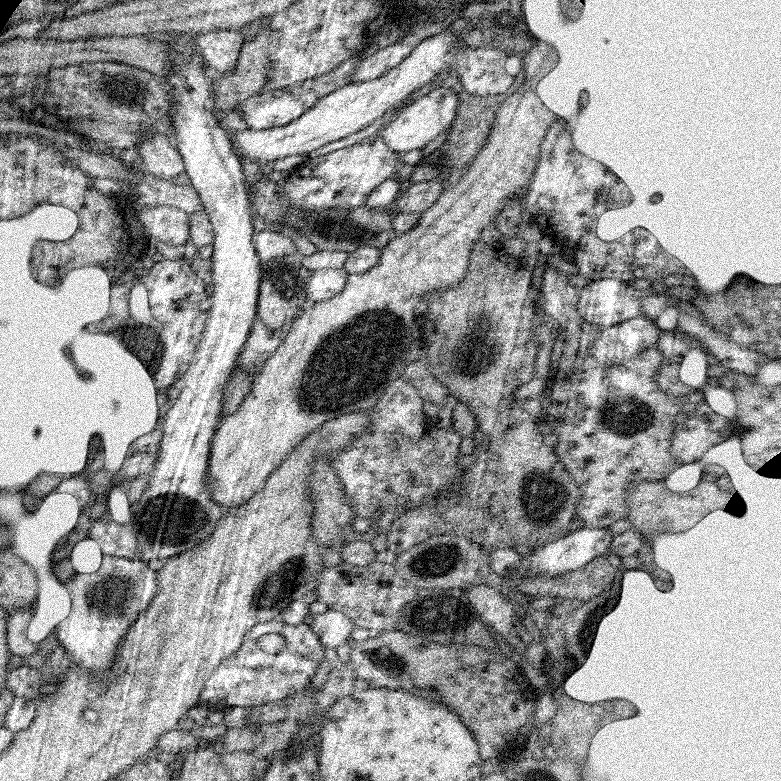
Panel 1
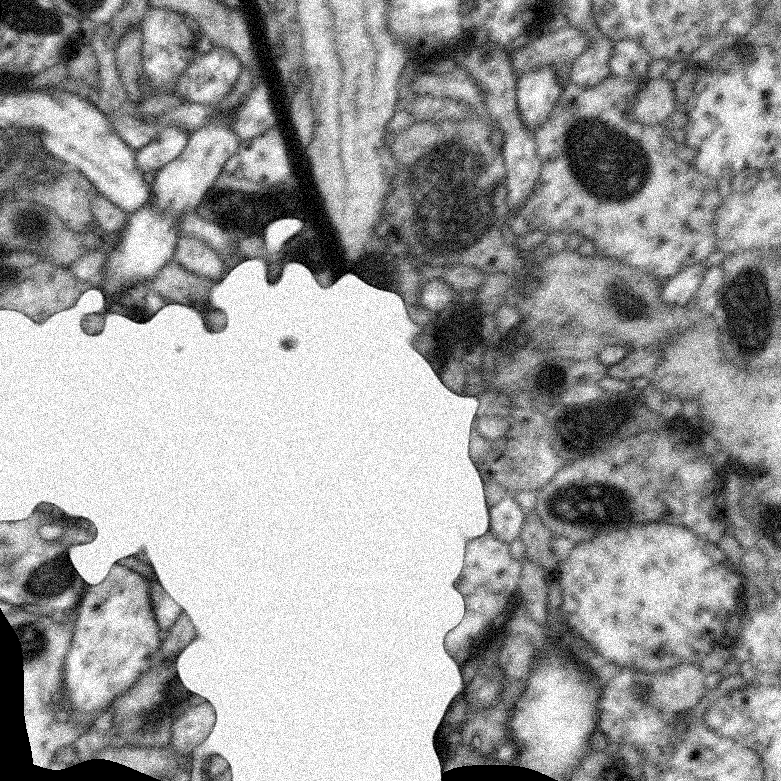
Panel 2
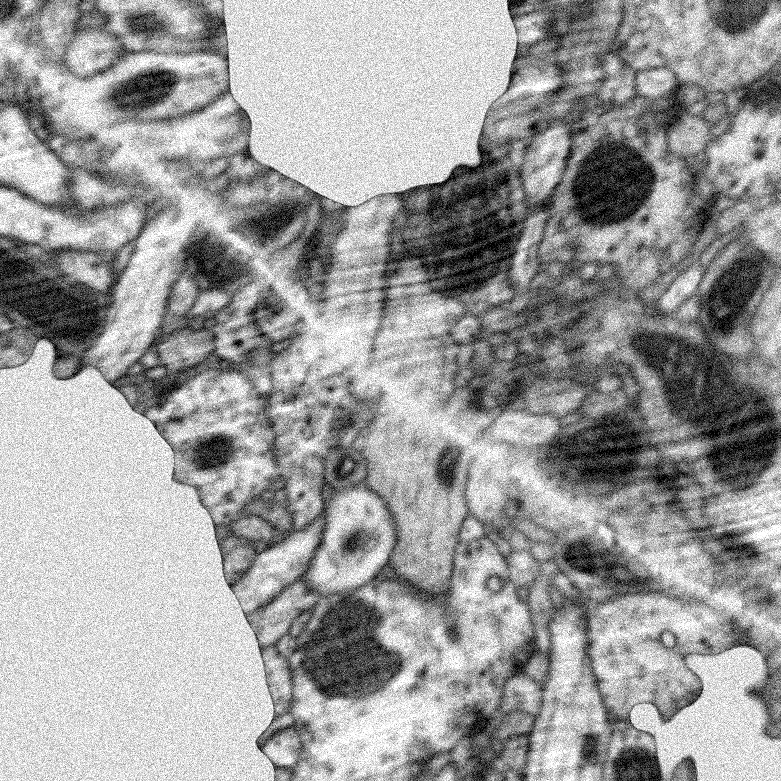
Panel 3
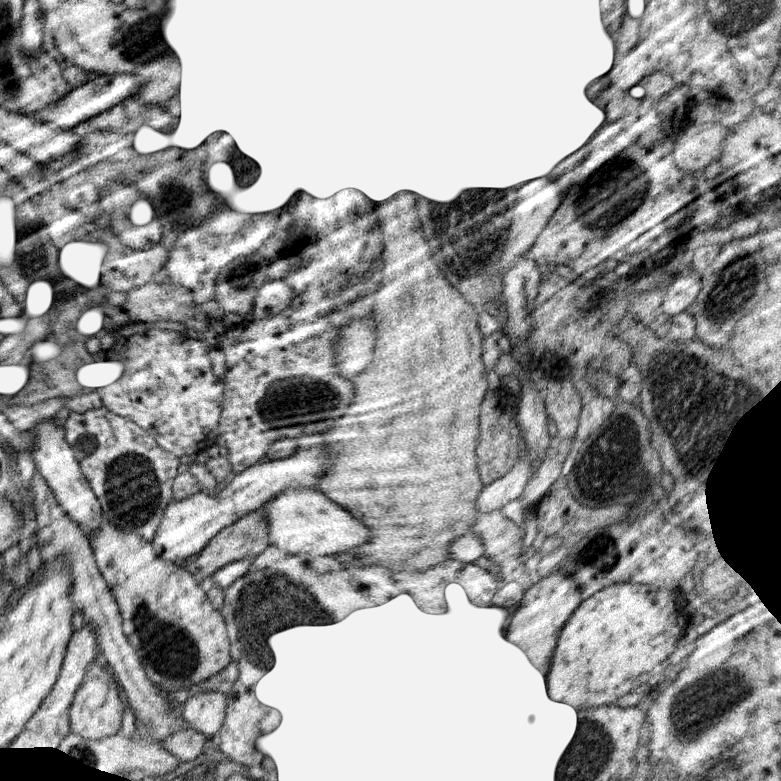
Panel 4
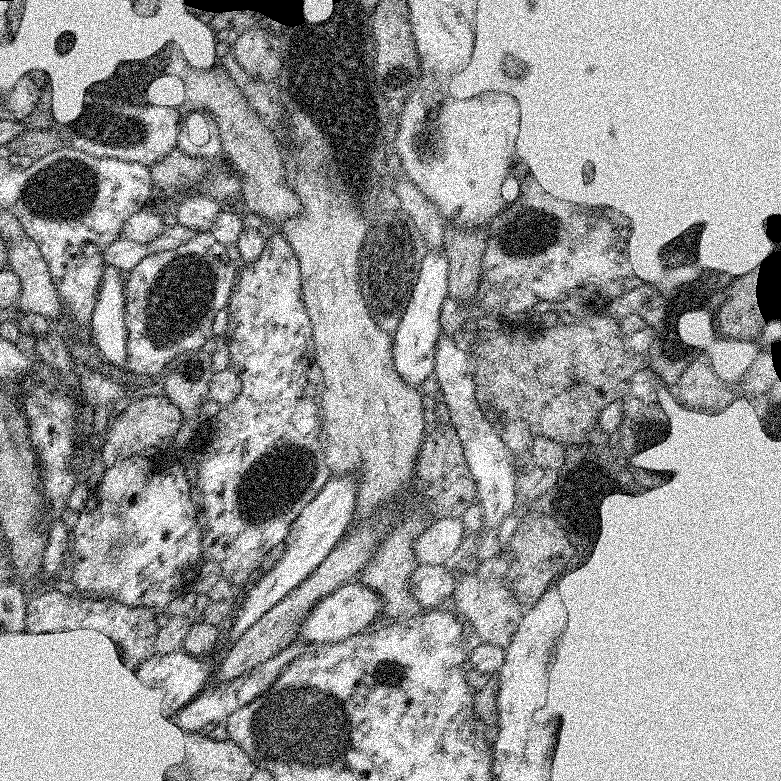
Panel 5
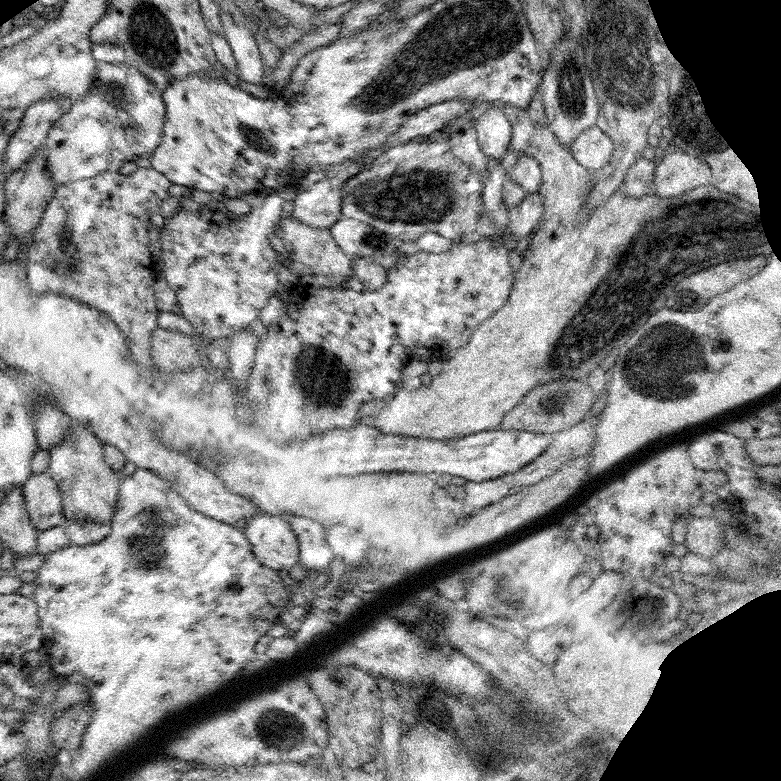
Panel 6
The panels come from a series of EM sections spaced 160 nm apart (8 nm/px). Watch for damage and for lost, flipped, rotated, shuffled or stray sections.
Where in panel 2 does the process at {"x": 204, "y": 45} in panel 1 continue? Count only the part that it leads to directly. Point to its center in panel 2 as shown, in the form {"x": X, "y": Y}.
{"x": 137, "y": 134}

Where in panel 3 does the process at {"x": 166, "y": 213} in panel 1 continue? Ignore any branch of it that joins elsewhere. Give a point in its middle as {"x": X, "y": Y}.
{"x": 184, "y": 349}

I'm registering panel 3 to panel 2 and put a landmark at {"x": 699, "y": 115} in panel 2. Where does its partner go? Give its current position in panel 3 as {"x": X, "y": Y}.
{"x": 715, "y": 145}

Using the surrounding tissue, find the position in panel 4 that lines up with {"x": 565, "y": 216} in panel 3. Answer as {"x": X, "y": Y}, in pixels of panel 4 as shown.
{"x": 562, "y": 224}

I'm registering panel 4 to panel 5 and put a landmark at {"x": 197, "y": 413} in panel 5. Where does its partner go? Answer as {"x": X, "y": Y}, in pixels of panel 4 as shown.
{"x": 235, "y": 320}

